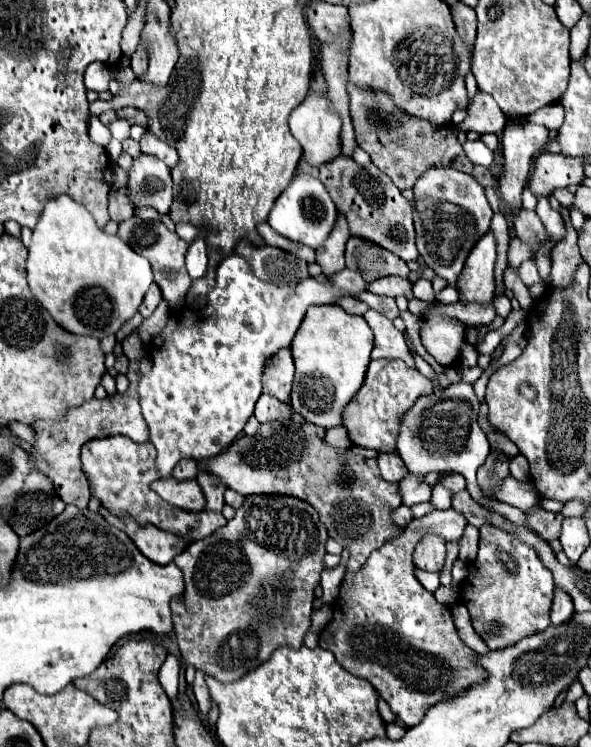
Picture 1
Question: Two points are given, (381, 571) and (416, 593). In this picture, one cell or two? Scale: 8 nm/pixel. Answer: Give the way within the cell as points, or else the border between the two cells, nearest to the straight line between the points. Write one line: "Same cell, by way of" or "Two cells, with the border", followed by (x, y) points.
Same cell, by way of (385, 583)

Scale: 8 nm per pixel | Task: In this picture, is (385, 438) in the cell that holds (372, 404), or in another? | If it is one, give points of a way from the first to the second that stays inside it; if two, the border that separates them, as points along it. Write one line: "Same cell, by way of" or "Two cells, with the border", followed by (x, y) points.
Same cell, by way of (374, 430)

